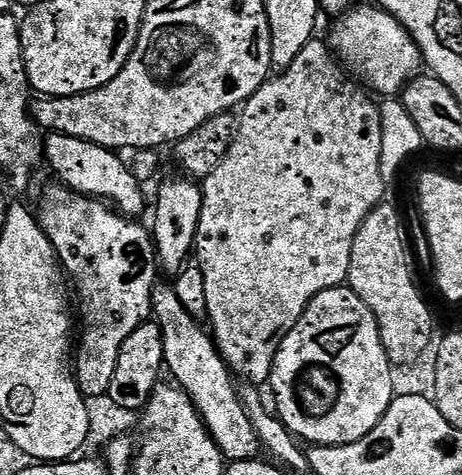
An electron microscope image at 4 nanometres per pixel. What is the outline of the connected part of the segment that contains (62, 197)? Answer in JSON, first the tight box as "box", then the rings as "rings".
{"box":[37,191,157,399],"rings":[[[62,191],[63,193],[55,193],[40,209],[37,209],[39,226],[45,231],[47,238],[53,243],[55,254],[59,257],[59,263],[63,267],[64,274],[69,278],[70,284],[73,286],[73,293],[79,296],[79,309],[83,312],[83,346],[78,346],[77,360],[74,362],[75,382],[79,384],[79,389],[83,396],[88,399],[94,397],[107,397],[109,391],[109,383],[113,383],[113,371],[117,371],[117,355],[121,355],[121,343],[125,343],[125,339],[129,339],[129,335],[133,335],[133,331],[137,331],[137,327],[148,324],[149,318],[152,316],[151,296],[155,294],[157,288],[157,280],[155,281],[155,269],[157,273],[157,258],[155,255],[155,242],[153,233],[150,228],[147,229],[143,225],[138,225],[138,220],[123,216],[116,212],[110,204],[104,203],[94,197],[80,196],[76,192]]]}

